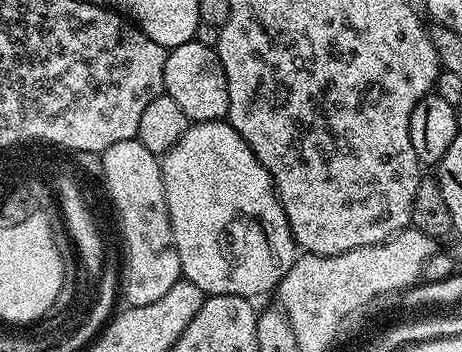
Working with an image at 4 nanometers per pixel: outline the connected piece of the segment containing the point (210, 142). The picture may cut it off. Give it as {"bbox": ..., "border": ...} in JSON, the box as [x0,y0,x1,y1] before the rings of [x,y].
{"bbox":[160,119,296,300],"border":[[[217,119],[203,123],[190,123],[185,133],[166,150],[165,155],[161,156],[160,162],[171,233],[175,251],[179,255],[181,274],[185,279],[192,281],[192,285],[196,285],[207,296],[239,295],[245,299],[253,300],[254,295],[266,295],[269,291],[271,294],[282,282],[282,278],[288,273],[288,269],[292,269],[296,258],[296,244],[290,232],[288,221],[284,217],[284,209],[278,204],[278,194],[274,191],[272,177],[268,173],[268,169],[264,169],[264,165],[260,165],[256,153],[252,153],[252,149],[244,141],[244,137],[240,137],[240,133],[236,133],[236,129],[229,121]]]}

